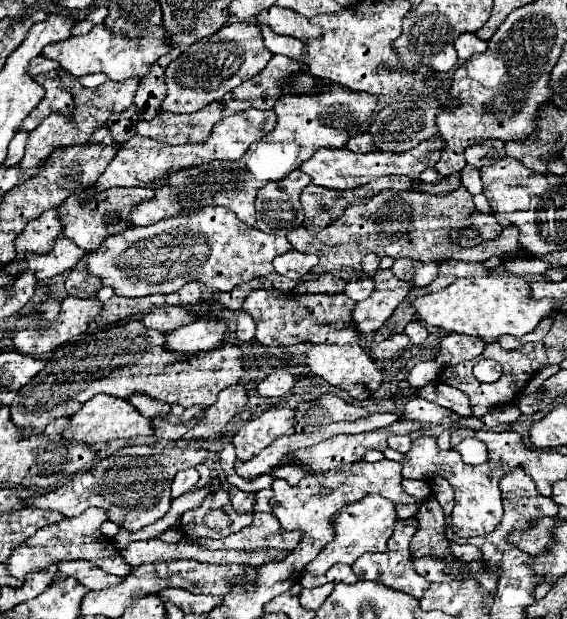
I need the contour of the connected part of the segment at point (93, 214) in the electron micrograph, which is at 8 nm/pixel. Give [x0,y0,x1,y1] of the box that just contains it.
[56,187,154,251]

